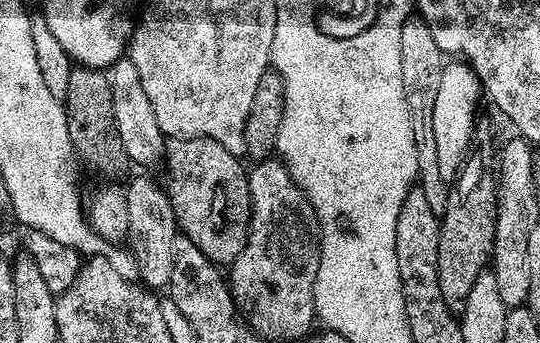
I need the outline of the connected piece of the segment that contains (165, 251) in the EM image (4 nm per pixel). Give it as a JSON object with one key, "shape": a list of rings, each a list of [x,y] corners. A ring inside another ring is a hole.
{"shape":[[[132,177],[124,185],[128,203],[128,231],[125,240],[130,252],[134,254],[138,268],[137,280],[151,291],[165,290],[172,279],[172,239],[180,233],[178,220],[174,218],[172,203],[159,182],[157,185],[150,177]]]}

